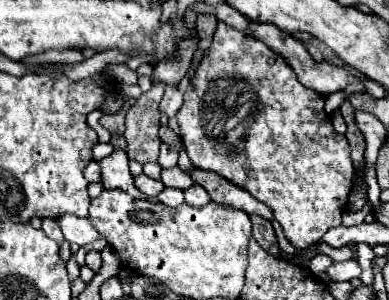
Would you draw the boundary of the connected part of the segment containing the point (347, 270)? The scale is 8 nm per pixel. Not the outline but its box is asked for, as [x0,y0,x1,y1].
[327,260,361,282]

